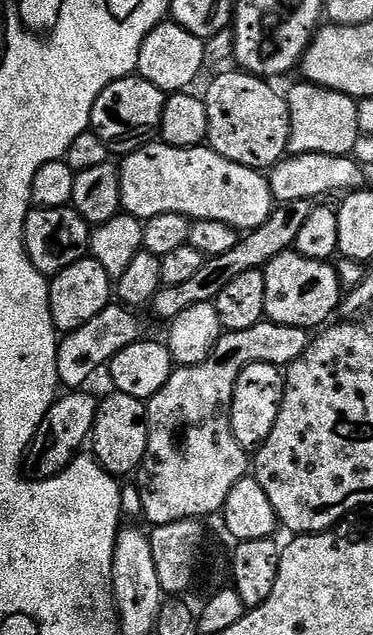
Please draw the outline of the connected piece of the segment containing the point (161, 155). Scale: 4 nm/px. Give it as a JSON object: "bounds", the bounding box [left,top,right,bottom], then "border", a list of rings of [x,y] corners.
{"bounds":[119,141,275,233],"border":[[[150,141],[139,150],[128,152],[122,159],[125,160],[119,163],[121,209],[124,214],[133,215],[142,221],[159,217],[159,213],[179,213],[190,221],[223,221],[223,225],[234,227],[239,233],[248,233],[263,225],[267,217],[271,217],[275,206],[269,180],[258,168],[227,161],[227,157],[215,153],[208,145],[172,147],[160,141]]]}

